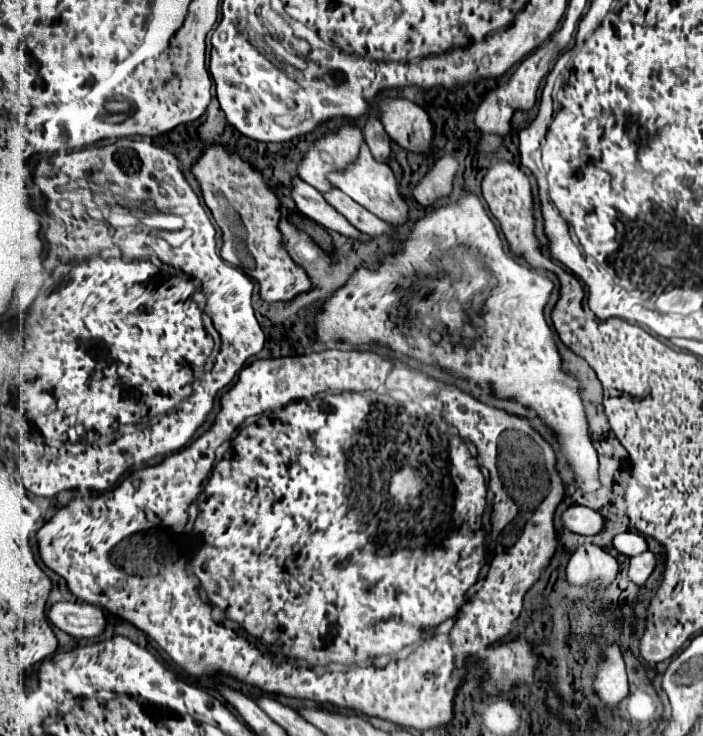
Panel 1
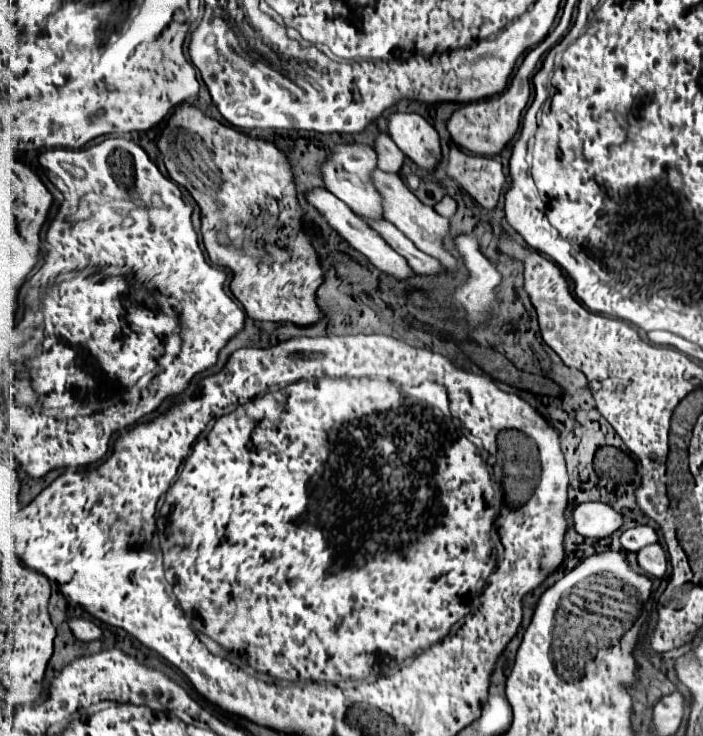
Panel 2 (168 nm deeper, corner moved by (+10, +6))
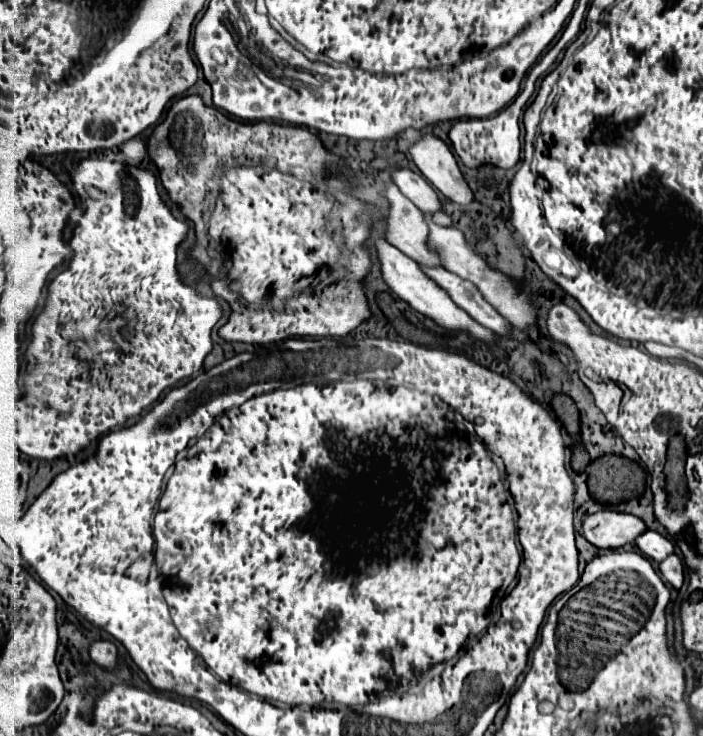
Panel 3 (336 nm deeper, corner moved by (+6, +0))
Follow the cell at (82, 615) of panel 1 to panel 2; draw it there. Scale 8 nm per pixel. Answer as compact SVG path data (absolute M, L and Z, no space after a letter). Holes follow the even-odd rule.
M71 619L69 627L71 627L71 631L75 633L75 637L77 637L79 641L85 641L85 643L97 641L97 639L103 637L103 631L101 631L95 623L85 621L85 619Z

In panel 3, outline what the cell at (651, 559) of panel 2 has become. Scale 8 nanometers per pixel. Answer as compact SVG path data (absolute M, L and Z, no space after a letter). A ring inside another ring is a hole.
M669 555L659 563L659 571L667 583L671 583L675 589L683 585L683 563L677 555Z

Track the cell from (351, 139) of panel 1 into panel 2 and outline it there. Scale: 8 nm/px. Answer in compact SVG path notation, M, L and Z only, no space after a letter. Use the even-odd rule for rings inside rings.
M337 145L331 157L321 167L327 191L345 201L357 215L367 219L383 219L381 193L373 185L373 169L377 169L377 155L367 145Z

